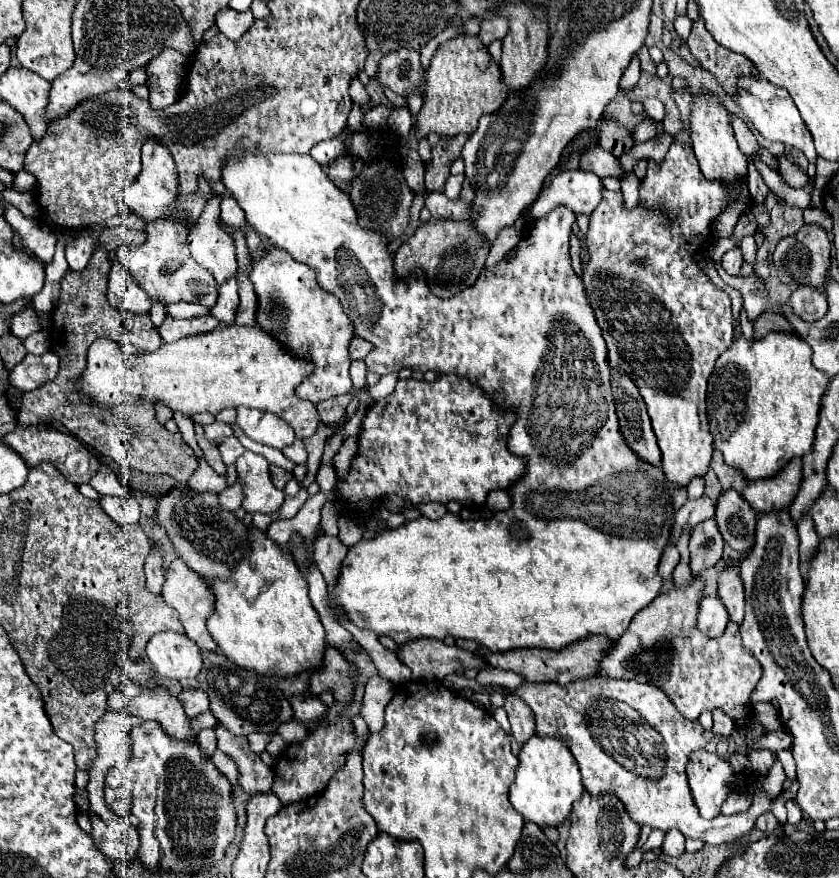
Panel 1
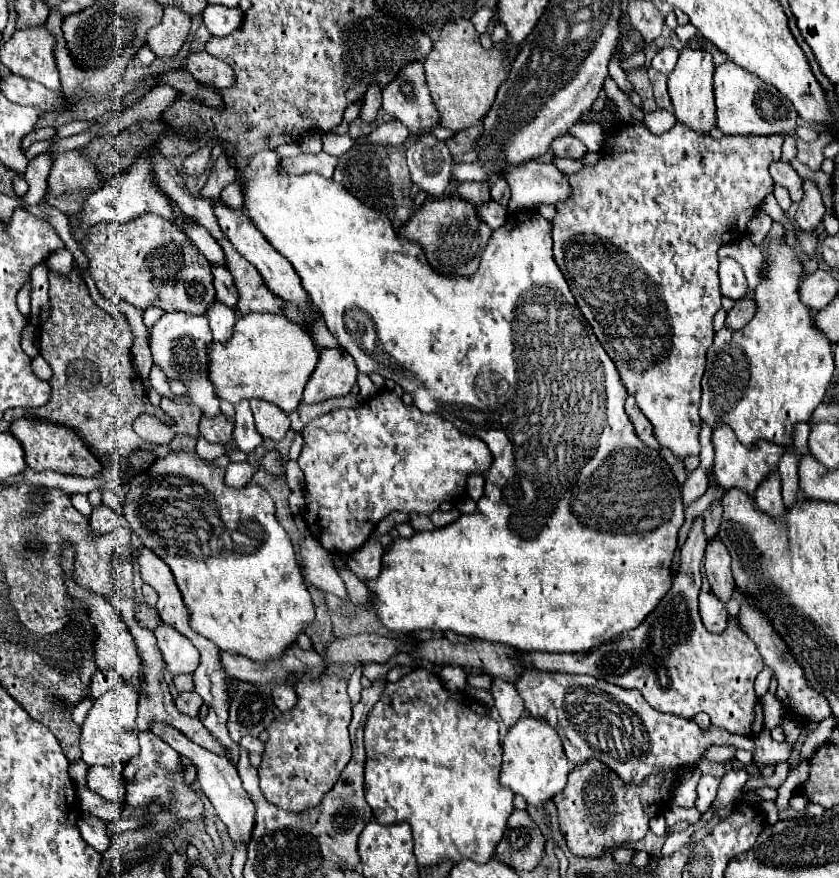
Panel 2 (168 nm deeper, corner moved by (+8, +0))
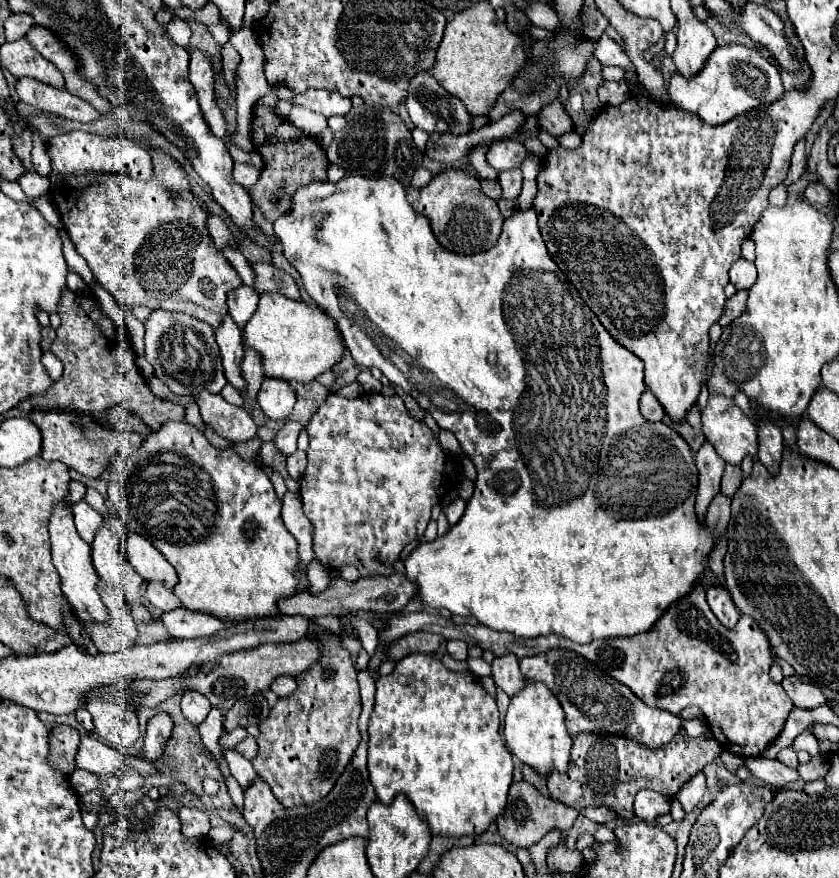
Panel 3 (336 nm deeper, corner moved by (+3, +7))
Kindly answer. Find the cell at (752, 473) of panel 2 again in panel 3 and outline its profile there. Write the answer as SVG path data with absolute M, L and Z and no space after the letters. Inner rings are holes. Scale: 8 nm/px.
M710 396L708 406L702 412L702 426L704 426L706 440L714 446L714 450L720 454L724 462L740 466L740 462L746 456L752 456L752 460L756 460L758 456L756 424L744 416L744 412L736 406L734 400L728 400L726 396Z

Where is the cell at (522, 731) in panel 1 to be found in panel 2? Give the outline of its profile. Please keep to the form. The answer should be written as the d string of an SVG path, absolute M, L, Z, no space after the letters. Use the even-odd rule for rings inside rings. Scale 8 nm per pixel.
M493 677L491 683L491 693L495 699L495 707L499 709L499 715L507 727L515 725L517 719L525 713L523 701L511 681L505 681L501 677Z

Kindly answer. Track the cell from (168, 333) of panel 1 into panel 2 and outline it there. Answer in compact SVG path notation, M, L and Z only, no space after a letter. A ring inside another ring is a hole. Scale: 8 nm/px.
M165 313L153 327L151 327L151 355L153 363L161 367L167 379L179 379L187 383L187 395L191 403L199 405L199 409L213 417L219 415L219 399L215 399L215 391L211 381L207 381L207 347L211 347L211 329L207 317L191 315L191 313Z

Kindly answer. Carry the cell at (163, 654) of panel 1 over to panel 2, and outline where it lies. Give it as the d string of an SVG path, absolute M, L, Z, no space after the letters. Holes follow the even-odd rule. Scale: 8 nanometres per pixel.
M161 623L155 629L157 645L163 653L163 659L167 663L167 671L171 675L181 673L193 673L199 665L199 649L179 631L175 631L171 625Z

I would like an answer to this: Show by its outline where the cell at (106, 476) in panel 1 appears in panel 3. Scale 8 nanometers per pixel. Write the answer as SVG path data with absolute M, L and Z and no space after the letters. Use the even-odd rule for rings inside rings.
M88 488L84 502L88 502L94 510L98 510L98 512L102 512L102 514L106 516L104 528L100 528L100 532L96 534L96 538L94 538L94 542L92 542L92 562L94 562L96 572L100 574L100 578L102 578L102 582L104 582L106 586L114 586L114 588L118 588L118 590L126 596L126 602L130 604L130 614L132 614L132 618L134 618L134 622L136 622L138 626L140 626L140 624L152 624L154 618L152 618L152 614L148 612L148 608L142 604L142 598L140 598L144 578L140 578L140 574L136 574L136 570L134 570L130 564L124 562L126 558L124 558L124 554L122 554L124 538L126 538L126 534L128 534L128 526L126 526L122 520L118 520L118 518L114 518L114 516L110 514L110 510L106 508L106 502L104 502L104 498L100 496L98 490Z

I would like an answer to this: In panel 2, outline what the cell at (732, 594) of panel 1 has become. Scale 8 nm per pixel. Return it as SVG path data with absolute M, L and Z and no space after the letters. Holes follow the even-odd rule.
M715 535L715 539L707 541L705 547L705 573L707 579L711 583L711 591L723 601L727 603L727 599L733 595L735 583L733 583L733 575L731 575L731 557L727 547L723 547L723 541L719 539L719 535Z

